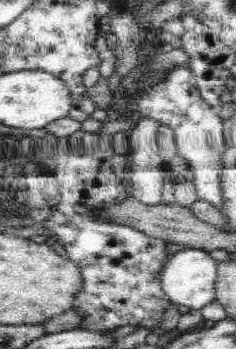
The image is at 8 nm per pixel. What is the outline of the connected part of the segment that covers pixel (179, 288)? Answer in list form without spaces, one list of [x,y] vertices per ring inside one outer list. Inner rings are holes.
[[[183,248],[173,254],[168,263],[163,265],[160,288],[172,304],[185,305],[190,310],[201,309],[215,297],[218,272],[216,263],[210,253],[199,249]]]

